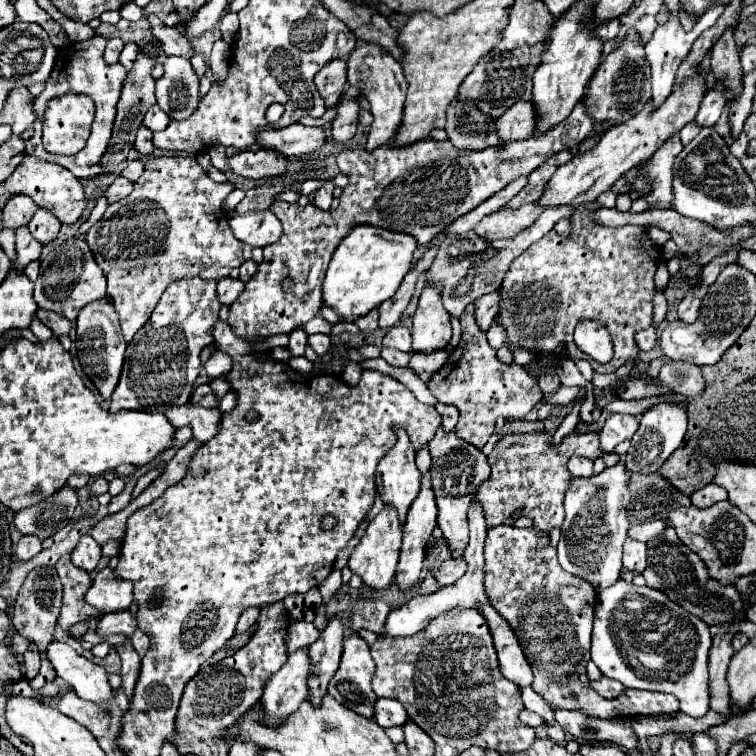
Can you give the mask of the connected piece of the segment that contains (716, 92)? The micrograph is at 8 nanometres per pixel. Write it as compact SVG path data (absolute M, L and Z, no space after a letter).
M720 83L714 85L714 89L710 89L696 113L696 123L700 127L714 127L714 123L718 121L720 113L724 111L726 107L726 93L724 93L724 87Z

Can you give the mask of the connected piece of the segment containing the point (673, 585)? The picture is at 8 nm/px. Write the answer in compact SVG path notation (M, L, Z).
M666 523L666 529L664 533L660 533L660 537L654 537L646 545L648 545L648 551L646 551L648 567L642 575L648 587L660 589L672 601L682 605L688 613L700 617L706 625L728 623L742 611L740 593L734 587L722 587L714 579L710 579L702 559L696 557L696 553L692 553L686 545L682 545L682 541L678 539L670 523Z

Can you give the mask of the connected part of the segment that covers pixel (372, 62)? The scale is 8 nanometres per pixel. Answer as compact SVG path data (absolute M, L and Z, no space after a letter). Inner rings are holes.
M360 41L348 59L348 83L362 89L364 97L372 105L374 123L370 125L366 149L372 151L372 149L378 149L380 145L392 141L396 137L396 129L400 127L400 121L402 121L404 97L406 97L406 89L408 89L408 81L404 77L402 65L392 55L388 55L384 49L380 49L378 45Z

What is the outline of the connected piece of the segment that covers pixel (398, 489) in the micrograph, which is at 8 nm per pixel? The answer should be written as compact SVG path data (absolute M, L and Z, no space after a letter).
M396 429L396 445L382 457L376 471L376 475L380 473L380 479L376 479L378 493L384 503L398 509L402 523L412 501L416 499L416 493L420 491L422 473L414 463L414 453L416 451L412 449L408 435L402 429Z

